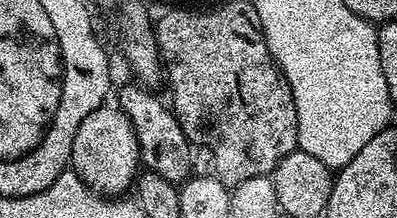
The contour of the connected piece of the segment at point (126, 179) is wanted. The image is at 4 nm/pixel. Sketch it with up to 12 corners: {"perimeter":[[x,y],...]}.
{"perimeter":[[119,106],[82,118],[70,168],[101,196],[133,187],[141,167]]}

